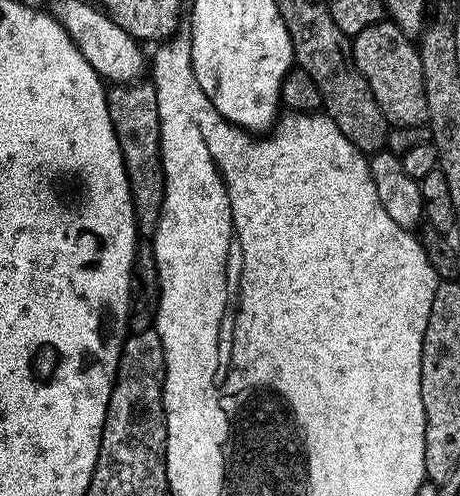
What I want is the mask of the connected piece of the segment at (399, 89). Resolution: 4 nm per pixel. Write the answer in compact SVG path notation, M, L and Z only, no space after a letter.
M390 21L374 23L369 25L369 29L361 29L361 33L351 39L351 57L361 77L365 77L388 124L396 127L421 127L426 124L425 81L421 73L419 48L412 36L406 35Z

